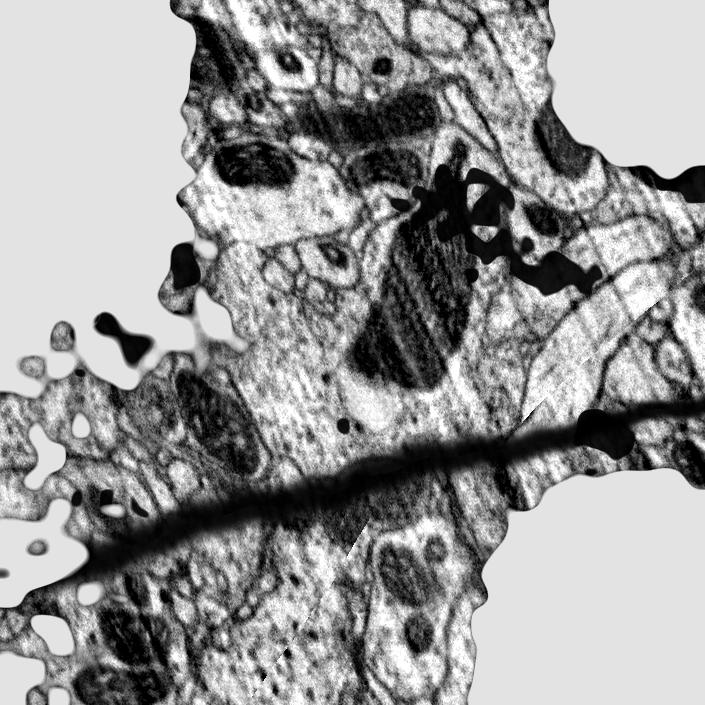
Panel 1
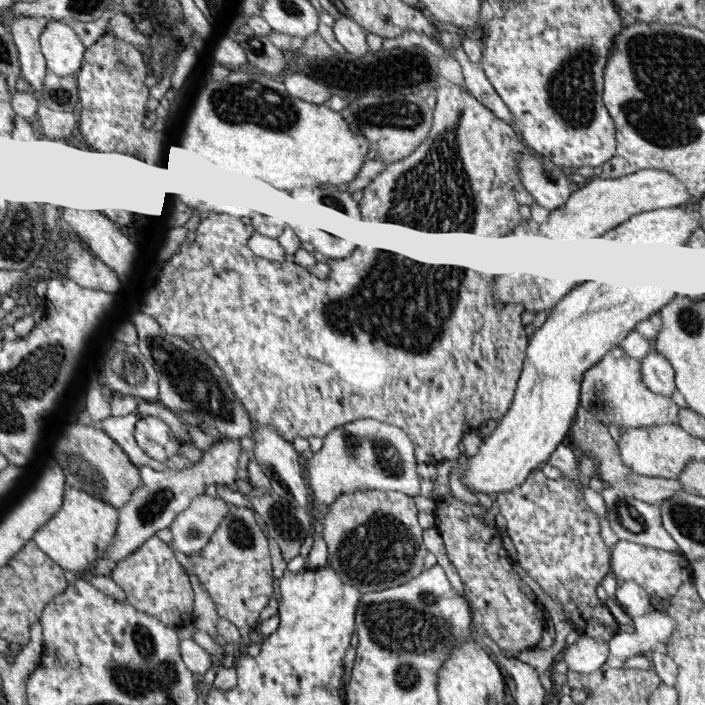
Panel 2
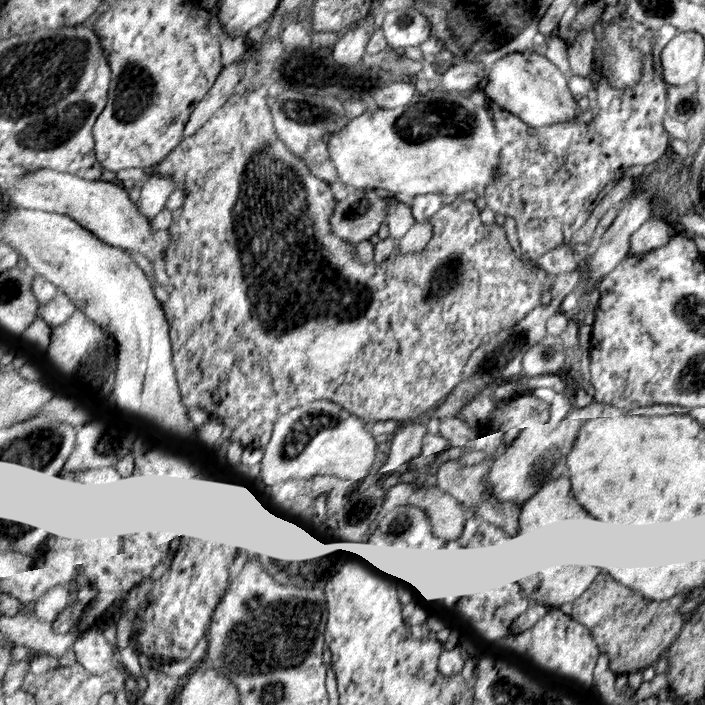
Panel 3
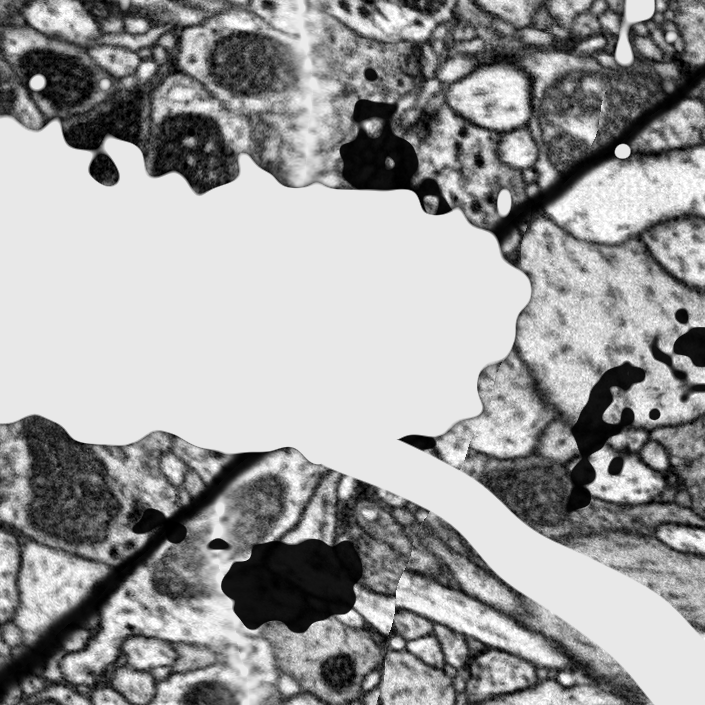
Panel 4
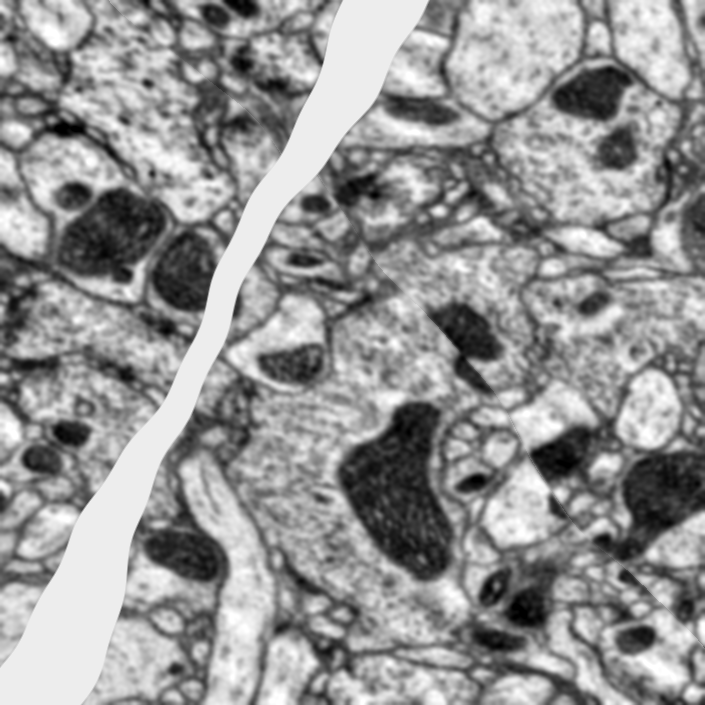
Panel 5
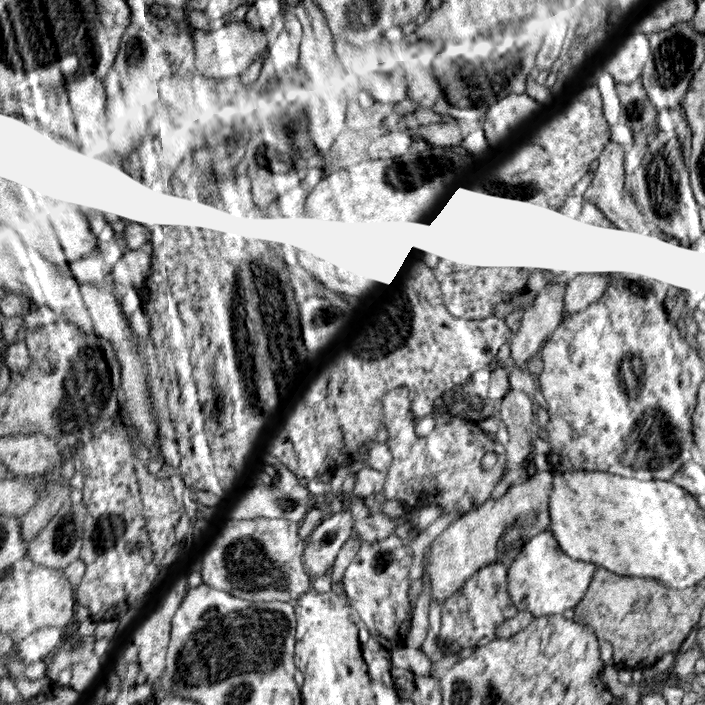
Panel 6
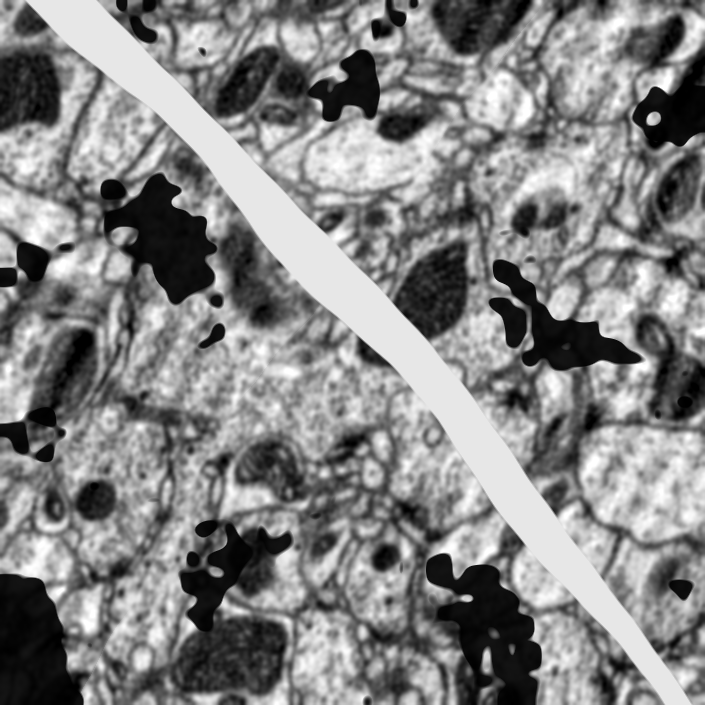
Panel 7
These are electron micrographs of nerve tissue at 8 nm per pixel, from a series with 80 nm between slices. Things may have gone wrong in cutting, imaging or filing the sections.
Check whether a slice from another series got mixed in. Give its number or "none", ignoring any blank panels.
4

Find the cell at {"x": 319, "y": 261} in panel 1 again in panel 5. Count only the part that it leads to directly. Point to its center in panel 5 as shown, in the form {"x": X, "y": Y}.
{"x": 467, "y": 479}

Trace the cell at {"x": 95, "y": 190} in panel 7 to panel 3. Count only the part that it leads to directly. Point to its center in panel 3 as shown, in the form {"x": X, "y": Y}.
{"x": 162, "y": 66}

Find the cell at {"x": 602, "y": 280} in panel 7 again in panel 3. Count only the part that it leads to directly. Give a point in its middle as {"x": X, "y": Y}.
{"x": 655, "y": 232}

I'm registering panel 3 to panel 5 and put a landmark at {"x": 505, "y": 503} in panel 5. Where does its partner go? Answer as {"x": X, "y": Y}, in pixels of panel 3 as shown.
{"x": 355, "y": 174}

